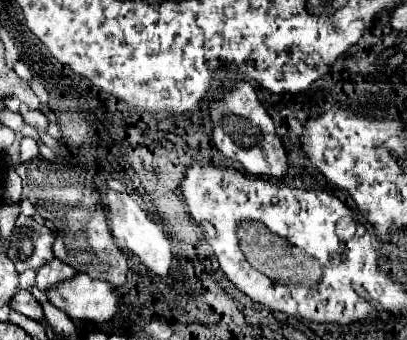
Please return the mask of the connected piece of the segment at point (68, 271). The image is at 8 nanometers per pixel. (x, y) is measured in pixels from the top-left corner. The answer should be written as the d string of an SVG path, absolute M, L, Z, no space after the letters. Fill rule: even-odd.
M53 258L51 262L47 262L47 266L41 266L41 268L37 270L37 288L45 292L45 290L49 290L49 288L55 286L55 284L73 278L75 274L77 274L77 272L75 272L71 266L67 266L65 262Z

